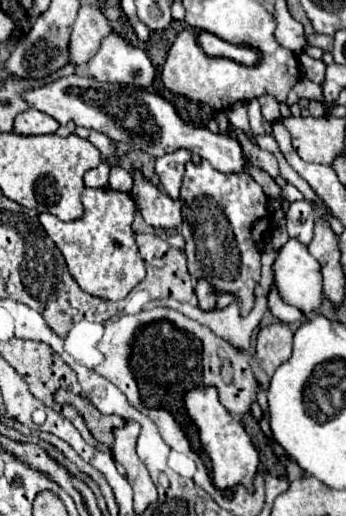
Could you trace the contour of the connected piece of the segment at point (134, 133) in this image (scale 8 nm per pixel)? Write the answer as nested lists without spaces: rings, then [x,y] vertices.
[[[69,75],[45,83],[41,87],[27,89],[21,93],[21,97],[31,107],[51,115],[55,121],[59,121],[59,125],[67,125],[69,121],[73,121],[75,125],[103,133],[113,141],[123,141],[135,149],[147,151],[153,157],[163,157],[167,153],[185,147],[191,153],[197,153],[203,159],[207,159],[215,169],[223,173],[247,173],[251,165],[249,157],[243,153],[237,139],[233,139],[231,135],[219,135],[211,133],[209,129],[199,129],[183,123],[169,101],[145,89],[101,83],[93,77]]]

